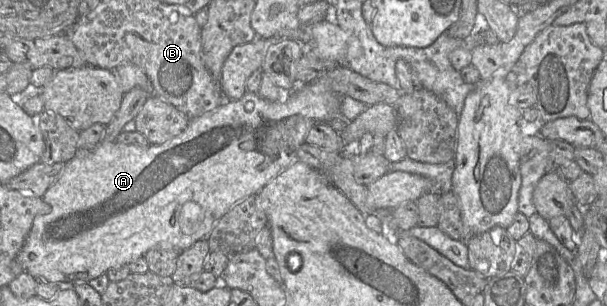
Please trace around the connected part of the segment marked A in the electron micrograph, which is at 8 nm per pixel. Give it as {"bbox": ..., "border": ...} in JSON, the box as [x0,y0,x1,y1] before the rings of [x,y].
{"bbox":[16,83,341,289],"border":[[[322,83],[298,84],[283,100],[269,101],[256,93],[246,92],[242,98],[232,101],[224,101],[214,110],[206,112],[198,117],[189,119],[185,130],[161,145],[150,144],[147,147],[126,145],[116,142],[101,141],[96,147],[79,153],[65,163],[60,177],[46,190],[42,199],[50,205],[51,210],[44,215],[37,215],[30,232],[16,257],[17,263],[23,272],[30,274],[34,279],[45,279],[57,283],[60,289],[64,285],[88,283],[90,280],[105,274],[112,268],[117,268],[143,257],[150,249],[162,248],[181,252],[196,241],[207,239],[216,222],[227,213],[235,204],[249,196],[256,195],[265,185],[274,179],[294,162],[298,161],[296,155],[298,148],[305,143],[307,132],[313,125],[329,123],[340,114],[341,98],[328,90]]]}

